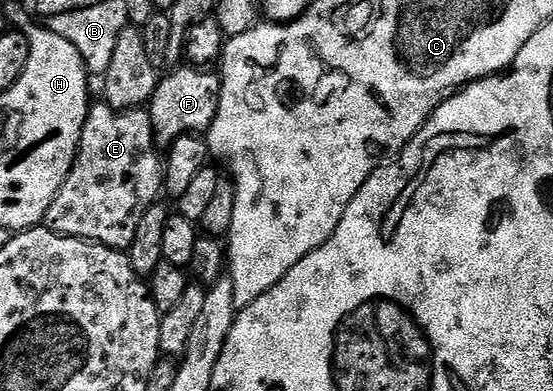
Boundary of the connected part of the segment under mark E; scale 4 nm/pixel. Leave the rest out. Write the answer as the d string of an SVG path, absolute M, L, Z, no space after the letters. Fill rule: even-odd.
M95 103L87 110L75 162L65 183L61 183L61 191L57 191L57 199L53 199L49 207L45 225L62 237L79 237L96 245L126 251L133 243L133 235L145 211L149 211L149 207L160 200L164 189L165 161L160 146L155 143L153 123L146 108L115 109L106 103Z

